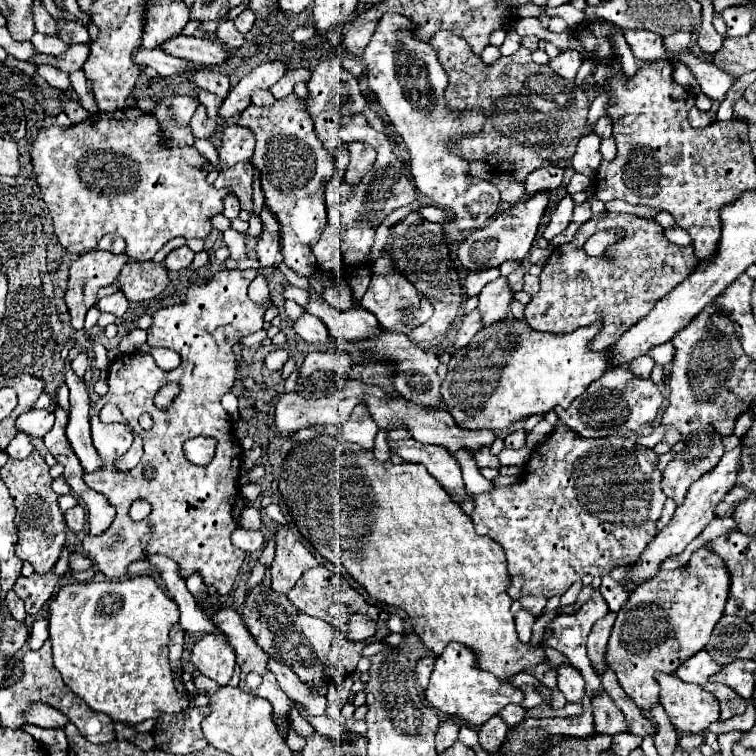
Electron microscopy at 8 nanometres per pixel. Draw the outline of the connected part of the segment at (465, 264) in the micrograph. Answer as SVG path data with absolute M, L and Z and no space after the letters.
M548 192L536 194L528 202L512 204L510 210L492 218L484 228L472 230L470 236L458 246L458 252L456 252L462 268L470 270L470 272L476 272L476 270L486 270L486 268L496 268L496 266L504 264L506 260L522 262L532 248L534 236L538 232L540 220L542 220L548 204L550 204L550 194Z

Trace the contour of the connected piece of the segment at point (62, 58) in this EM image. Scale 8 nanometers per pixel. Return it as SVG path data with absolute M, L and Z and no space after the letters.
M68 44L68 48L58 56L38 56L32 62L34 64L50 64L60 68L62 72L76 72L82 68L82 64L88 58L88 44Z

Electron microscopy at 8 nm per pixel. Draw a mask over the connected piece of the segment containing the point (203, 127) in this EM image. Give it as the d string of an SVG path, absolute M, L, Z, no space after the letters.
M202 104L198 106L198 110L196 110L196 114L192 116L190 124L192 124L192 134L194 134L194 138L206 138L206 140L208 140L210 136L214 136L216 130L222 128L222 126L218 126L218 124L212 124L212 120L208 118L206 108L204 108Z

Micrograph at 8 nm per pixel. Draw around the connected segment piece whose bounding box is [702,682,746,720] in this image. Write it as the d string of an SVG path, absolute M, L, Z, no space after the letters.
M712 682L704 684L702 688L708 690L710 694L714 694L720 700L720 708L722 708L720 720L728 720L728 718L732 718L736 714L744 714L746 700L742 696L738 696L736 692L732 692L732 688L728 688L724 684L712 684Z

